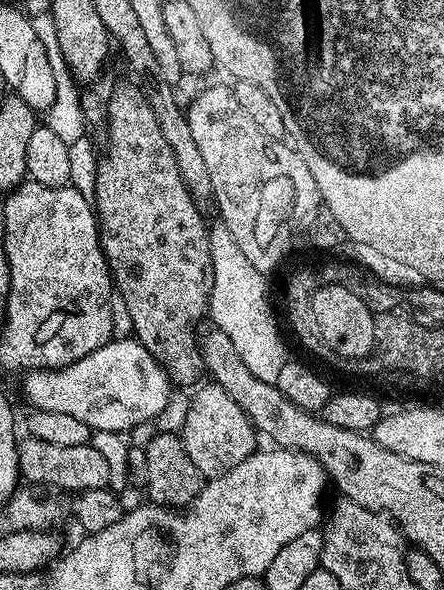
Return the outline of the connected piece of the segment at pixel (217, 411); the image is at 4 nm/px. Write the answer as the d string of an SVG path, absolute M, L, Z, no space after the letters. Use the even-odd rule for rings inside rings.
M216 383L208 384L202 384L196 390L198 393L189 397L187 419L179 434L183 447L187 447L187 455L191 455L195 467L199 467L205 479L222 477L231 471L231 467L243 463L243 459L256 453L259 448L259 434L243 407L239 407L239 403L235 403L235 399L231 399L223 387Z

